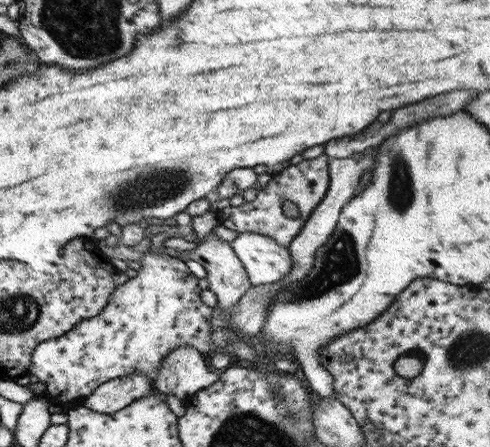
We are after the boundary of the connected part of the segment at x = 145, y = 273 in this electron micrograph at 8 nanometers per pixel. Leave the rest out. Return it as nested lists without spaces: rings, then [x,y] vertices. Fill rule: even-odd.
[[[164,247],[142,253],[139,262],[140,268],[136,271],[136,276],[113,289],[108,303],[98,316],[80,321],[65,334],[39,343],[32,350],[27,374],[34,375],[40,383],[44,383],[43,393],[47,396],[48,403],[67,407],[77,405],[101,383],[130,373],[144,373],[153,383],[158,375],[160,361],[176,347],[194,347],[198,353],[209,356],[212,349],[212,308],[200,300],[199,279],[192,275],[184,262],[165,254]]]

